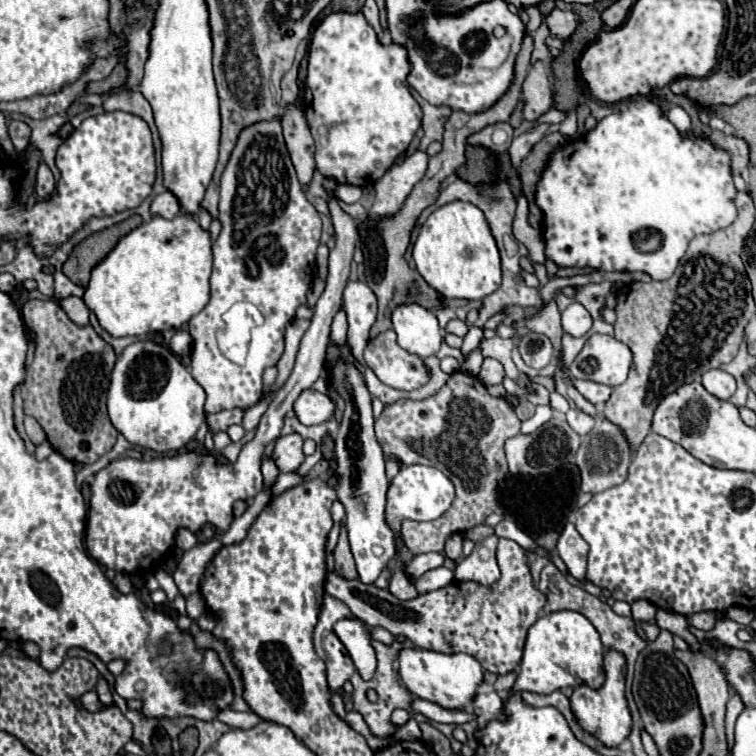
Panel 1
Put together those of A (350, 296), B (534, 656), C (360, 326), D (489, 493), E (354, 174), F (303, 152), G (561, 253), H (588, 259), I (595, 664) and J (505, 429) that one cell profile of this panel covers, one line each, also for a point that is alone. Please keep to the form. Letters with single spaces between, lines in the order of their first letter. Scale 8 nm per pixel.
A C
B I
D J
E
F
G H

